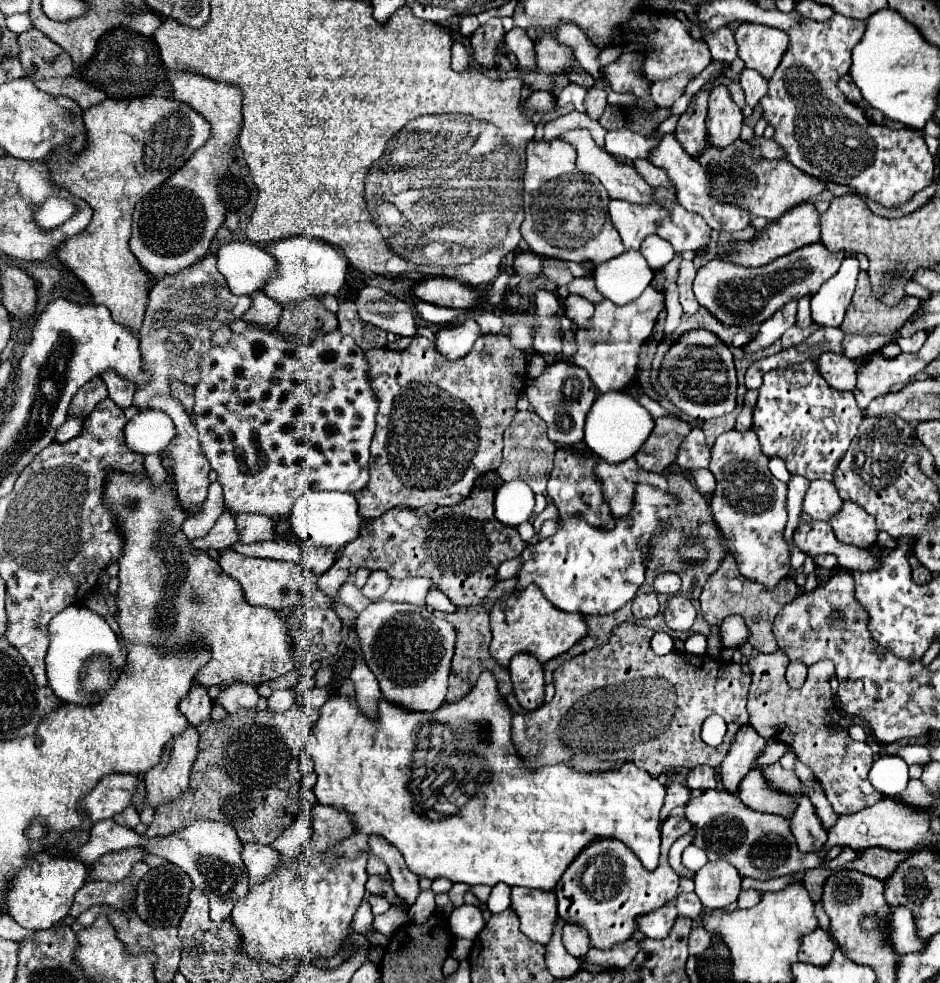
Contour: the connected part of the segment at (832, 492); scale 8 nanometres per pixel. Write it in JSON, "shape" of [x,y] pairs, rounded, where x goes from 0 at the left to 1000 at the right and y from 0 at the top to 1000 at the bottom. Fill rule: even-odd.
{"shape":[[[864,488],[853,511],[853,521],[866,529],[881,529],[887,519],[894,519],[894,505],[885,490]]]}

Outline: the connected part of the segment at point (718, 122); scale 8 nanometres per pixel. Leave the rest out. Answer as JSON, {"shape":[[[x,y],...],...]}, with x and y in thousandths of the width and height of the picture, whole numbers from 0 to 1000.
{"shape":[[[764,85],[755,94],[751,130],[755,134],[757,149],[774,149],[787,140],[789,130],[789,112],[777,98],[777,92],[770,85]]]}

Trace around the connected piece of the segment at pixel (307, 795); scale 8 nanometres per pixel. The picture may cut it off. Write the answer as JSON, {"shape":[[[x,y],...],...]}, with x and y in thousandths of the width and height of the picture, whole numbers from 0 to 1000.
{"shape":[[[321,804],[321,824],[317,834],[313,834],[313,838],[302,844],[302,848],[298,848],[298,852],[289,859],[289,863],[303,874],[315,873],[319,869],[319,861],[332,852],[332,818],[336,816],[334,808],[328,804]]]}

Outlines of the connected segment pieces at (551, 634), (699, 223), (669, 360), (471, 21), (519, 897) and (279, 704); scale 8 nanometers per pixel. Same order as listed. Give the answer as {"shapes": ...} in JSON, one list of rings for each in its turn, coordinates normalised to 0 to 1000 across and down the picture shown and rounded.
{"shapes":[[[[564,594],[555,602],[543,602],[536,604],[534,610],[530,610],[521,621],[521,637],[523,637],[523,653],[521,661],[523,667],[540,680],[540,673],[551,663],[562,663],[570,667],[574,673],[583,673],[585,669],[602,663],[606,657],[611,657],[617,649],[623,647],[623,635],[619,625],[602,625],[594,621],[589,614],[585,614],[577,600],[570,594]]],[[[719,208],[715,220],[700,226],[700,240],[711,244],[719,256],[743,254],[755,246],[757,232],[738,216],[728,214]]],[[[738,334],[728,338],[719,348],[713,350],[704,364],[700,378],[702,399],[713,411],[738,429],[747,431],[762,423],[770,423],[783,413],[783,376],[777,354],[755,336]]],[[[491,16],[491,18],[489,18],[489,33],[491,33],[494,37],[500,37],[509,26],[511,26],[511,22],[509,22],[506,16]]],[[[545,901],[545,924],[553,934],[553,946],[568,958],[583,960],[587,938],[591,938],[591,909]]],[[[311,700],[291,702],[289,708],[285,710],[285,720],[287,722],[294,722],[294,724],[302,724],[302,722],[306,722],[315,714],[315,710],[317,710],[317,706]]]]}

